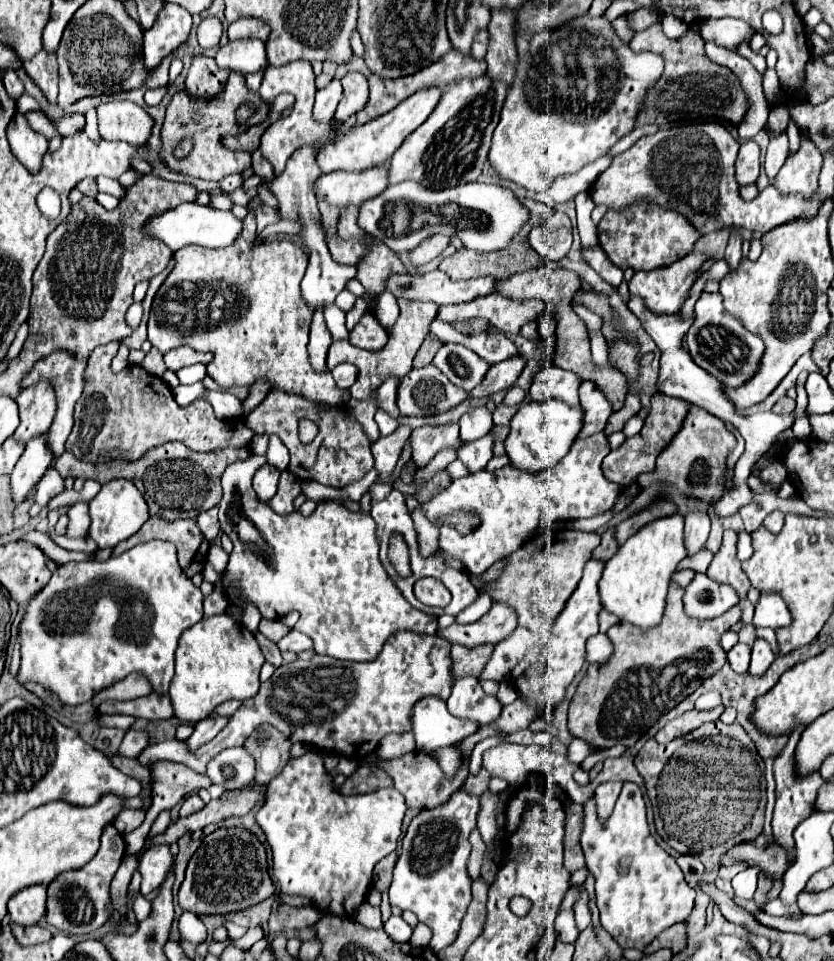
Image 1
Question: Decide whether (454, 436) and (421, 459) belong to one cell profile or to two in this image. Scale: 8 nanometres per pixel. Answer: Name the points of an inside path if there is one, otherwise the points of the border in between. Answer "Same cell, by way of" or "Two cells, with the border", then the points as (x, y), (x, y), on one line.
Same cell, by way of (422, 457)

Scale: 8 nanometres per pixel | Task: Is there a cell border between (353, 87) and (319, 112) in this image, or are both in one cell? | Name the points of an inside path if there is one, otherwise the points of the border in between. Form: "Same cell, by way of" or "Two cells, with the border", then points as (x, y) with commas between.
Two cells, with the border (333, 119), (336, 109), (338, 108), (338, 105), (340, 104), (340, 101), (343, 97), (343, 87), (341, 84), (341, 80)

